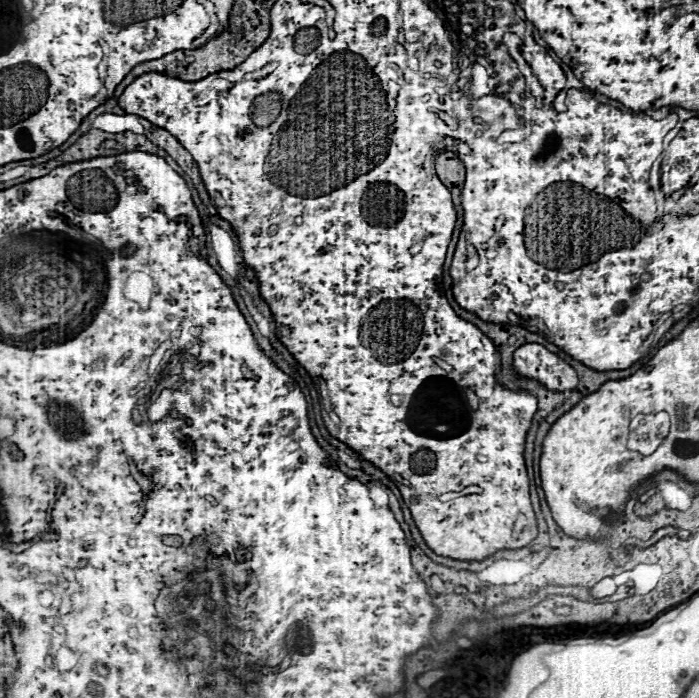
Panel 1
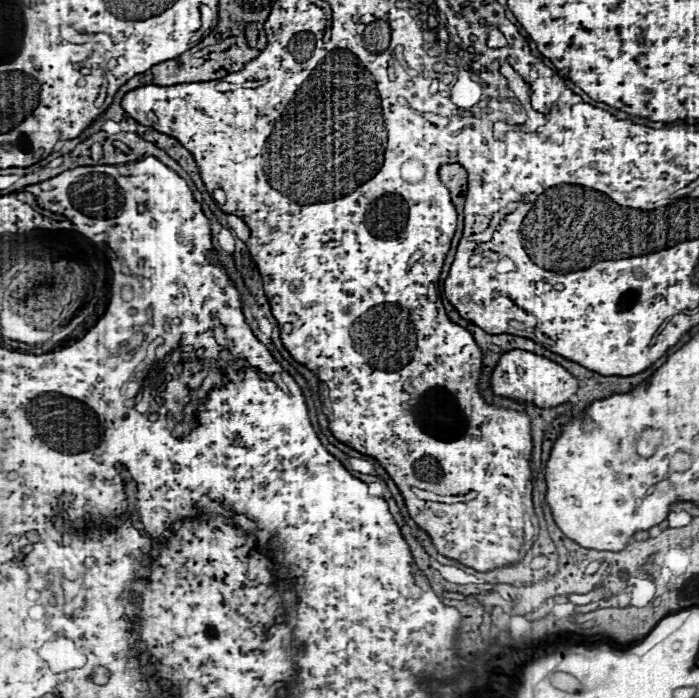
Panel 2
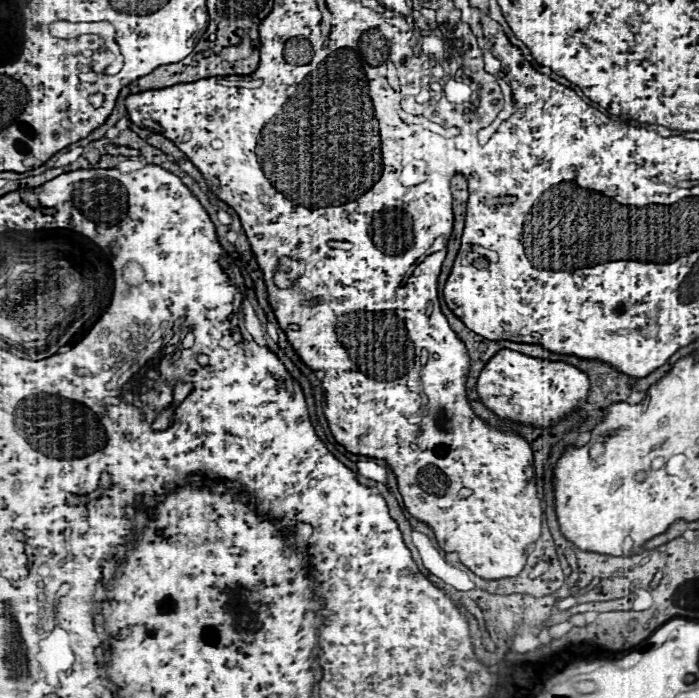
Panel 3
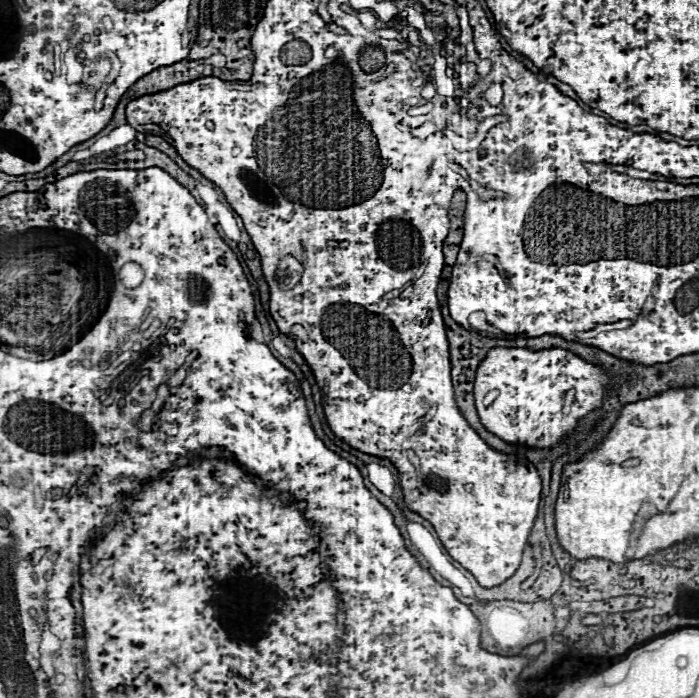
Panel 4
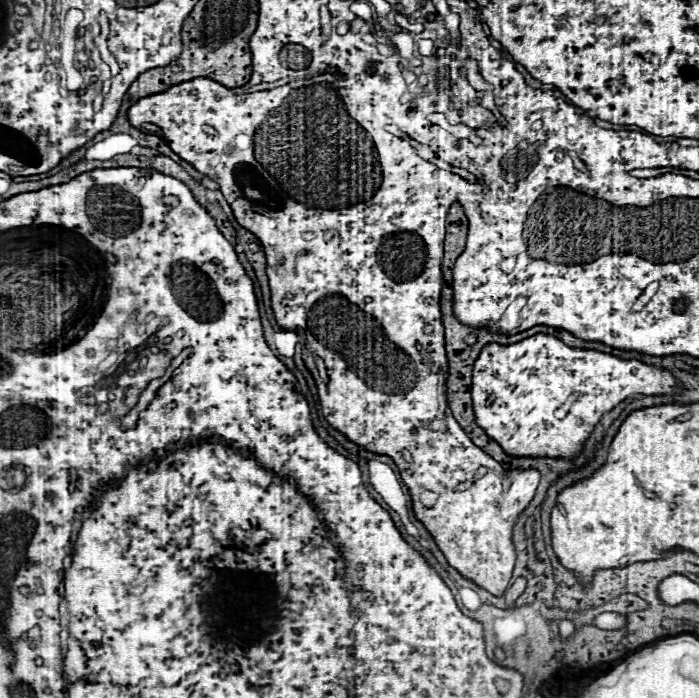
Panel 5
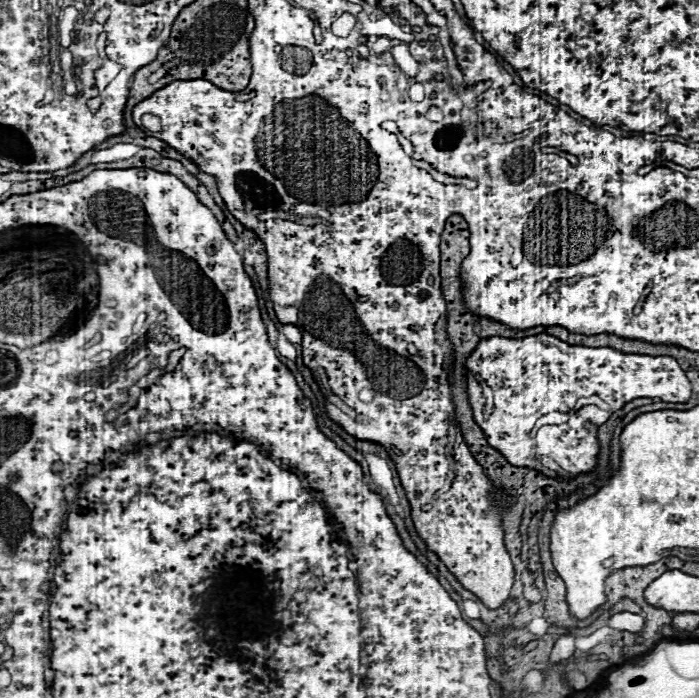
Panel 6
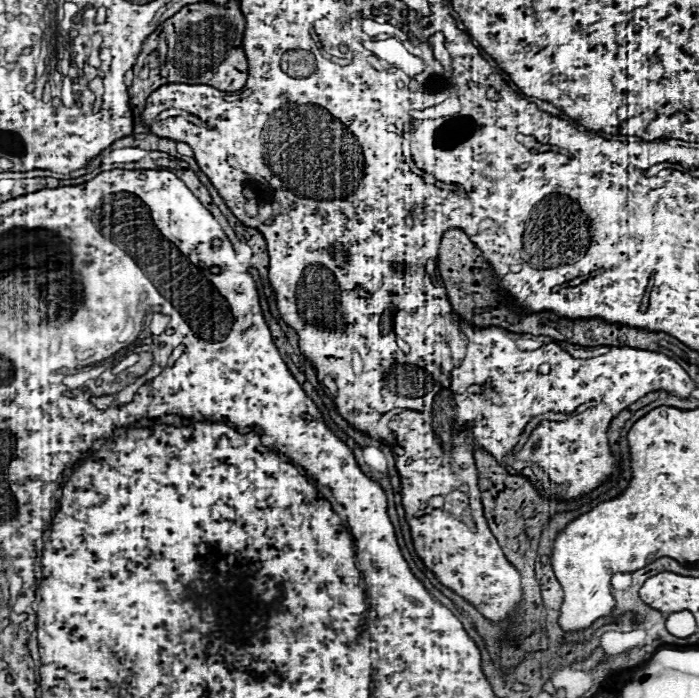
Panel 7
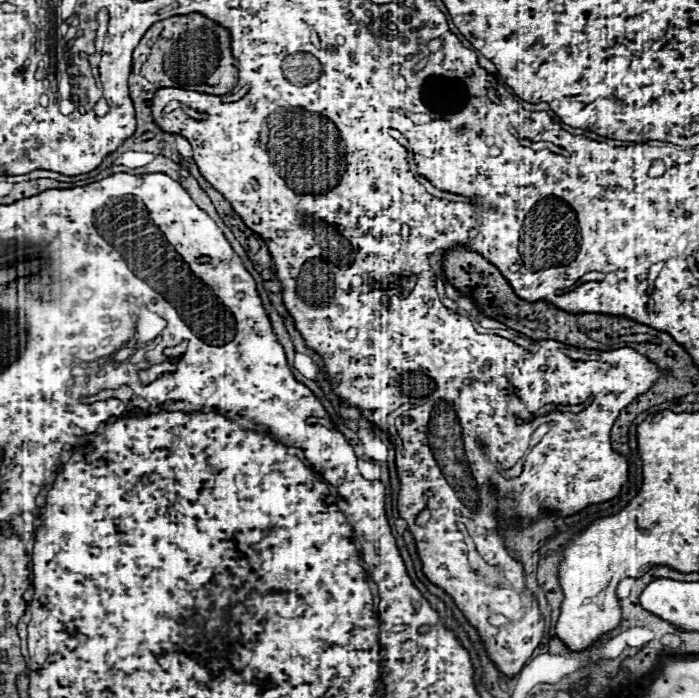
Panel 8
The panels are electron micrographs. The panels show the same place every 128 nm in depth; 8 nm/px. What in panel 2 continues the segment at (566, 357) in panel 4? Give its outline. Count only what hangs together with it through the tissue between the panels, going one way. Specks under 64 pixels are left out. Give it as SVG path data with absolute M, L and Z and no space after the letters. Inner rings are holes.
M510 350L502 354L498 366L494 368L490 386L494 394L514 398L518 402L532 402L540 408L552 408L570 400L570 396L578 390L578 380L560 364L526 350Z

